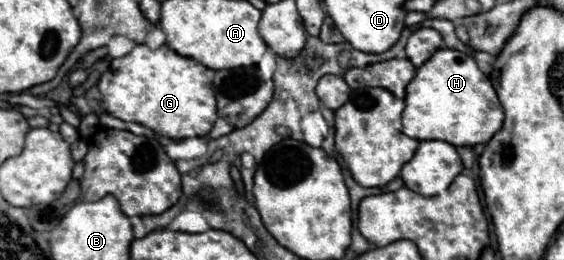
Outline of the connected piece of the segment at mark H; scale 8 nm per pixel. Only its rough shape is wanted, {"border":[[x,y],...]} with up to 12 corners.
{"border":[[436,51],[406,87],[402,133],[488,143],[504,121],[474,57]]}

